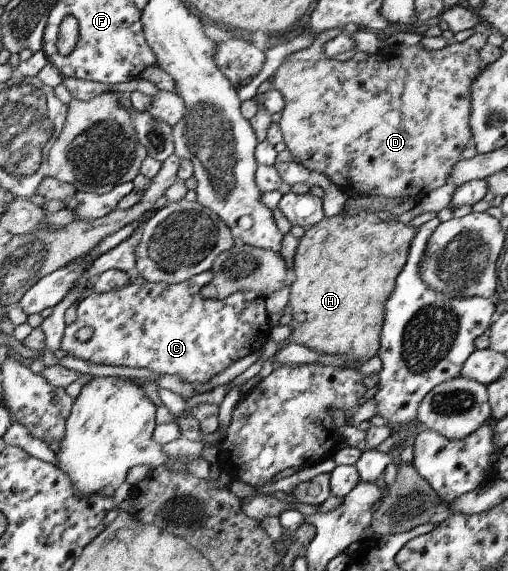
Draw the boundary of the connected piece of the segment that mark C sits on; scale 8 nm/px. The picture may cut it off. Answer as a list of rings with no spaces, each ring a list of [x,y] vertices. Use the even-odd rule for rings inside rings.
[[[203,271],[197,276],[170,285],[167,283],[129,283],[124,287],[106,293],[87,291],[76,304],[76,318],[66,325],[61,348],[68,356],[87,360],[95,364],[149,368],[158,375],[179,375],[185,382],[204,383],[231,366],[236,360],[257,352],[268,340],[269,318],[265,308],[265,297],[253,291],[239,291],[224,299],[208,299],[205,286],[214,280],[214,274]],[[89,326],[93,335],[86,342],[80,342],[75,332]]]

